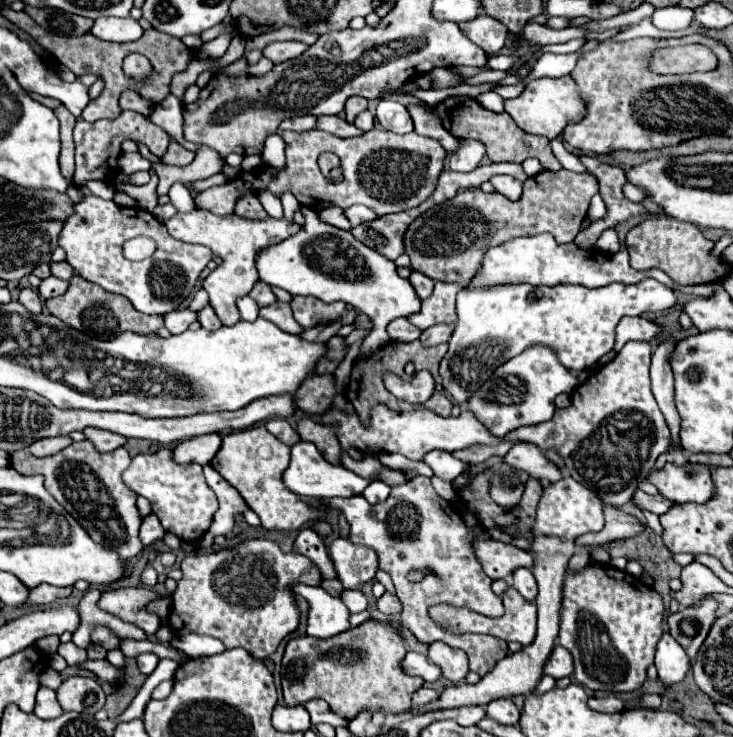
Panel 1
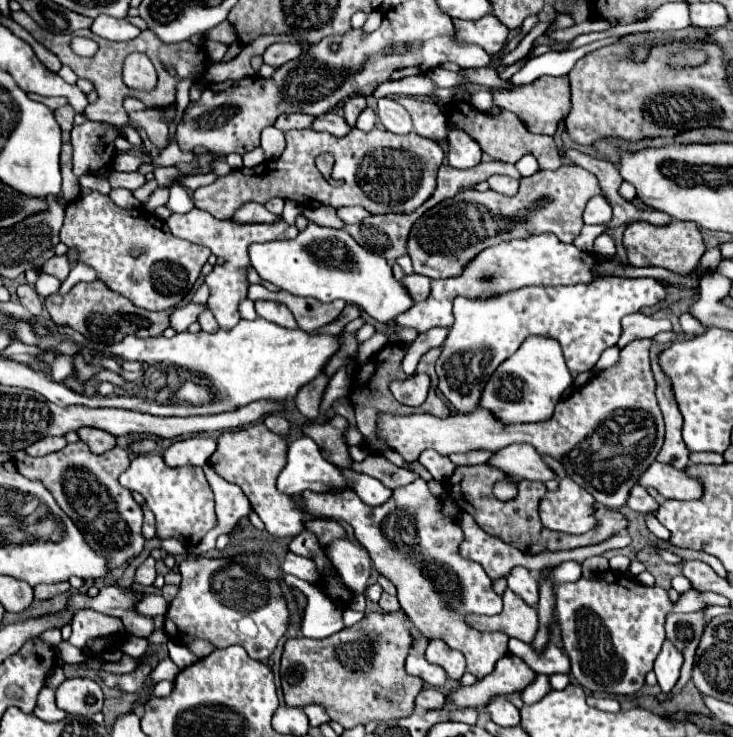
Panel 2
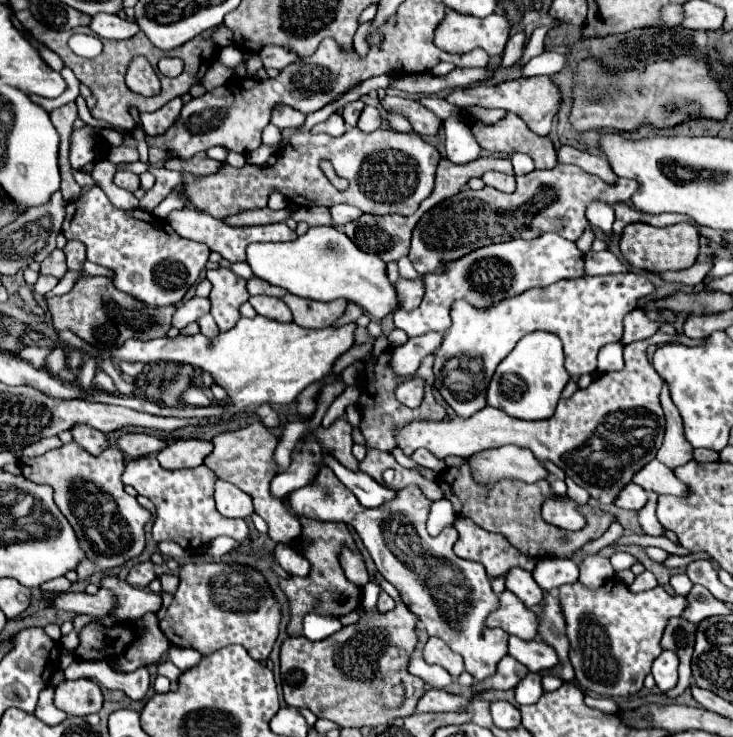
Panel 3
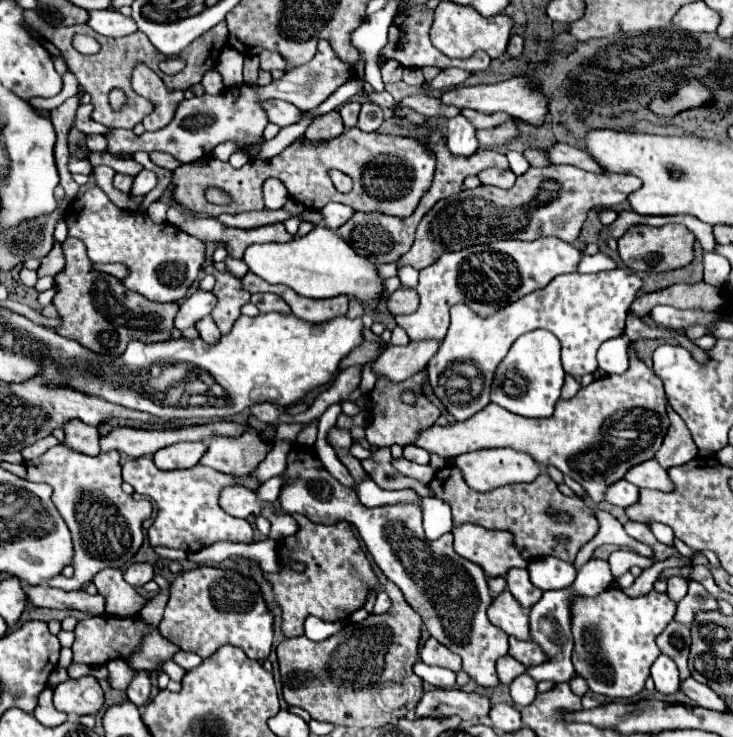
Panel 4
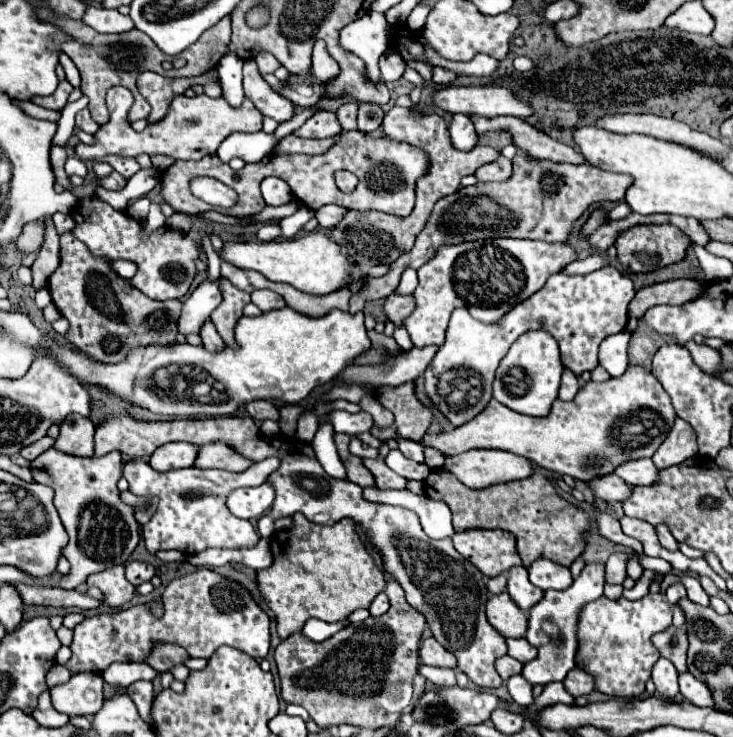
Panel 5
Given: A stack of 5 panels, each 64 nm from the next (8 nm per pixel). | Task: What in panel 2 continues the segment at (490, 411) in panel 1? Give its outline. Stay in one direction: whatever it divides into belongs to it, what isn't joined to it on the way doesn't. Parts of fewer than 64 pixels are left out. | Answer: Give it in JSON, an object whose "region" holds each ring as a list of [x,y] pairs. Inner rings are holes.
{"region":[[[528,336],[518,352],[504,360],[490,376],[480,406],[488,408],[506,424],[544,422],[554,414],[554,406],[568,386],[572,386],[572,376],[564,364],[560,344],[554,338]]]}

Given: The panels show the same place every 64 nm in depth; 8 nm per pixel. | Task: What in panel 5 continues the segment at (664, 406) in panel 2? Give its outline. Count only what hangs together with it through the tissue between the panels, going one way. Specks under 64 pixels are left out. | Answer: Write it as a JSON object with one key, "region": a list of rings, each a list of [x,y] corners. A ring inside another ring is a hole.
{"region":[[[678,418],[674,428],[670,430],[668,438],[662,442],[658,452],[652,456],[652,462],[658,466],[658,470],[662,470],[662,468],[670,468],[674,464],[680,464],[696,454],[698,454],[696,432],[688,422]]]}

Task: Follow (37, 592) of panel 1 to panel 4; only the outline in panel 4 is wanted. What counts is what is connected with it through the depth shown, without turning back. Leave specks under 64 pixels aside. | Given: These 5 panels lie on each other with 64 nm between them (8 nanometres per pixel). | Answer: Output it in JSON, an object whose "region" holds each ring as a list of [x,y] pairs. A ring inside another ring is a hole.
{"region":[[[62,444],[46,450],[42,456],[24,462],[30,482],[44,482],[54,488],[52,502],[64,518],[74,544],[74,576],[54,576],[48,586],[62,590],[80,590],[94,574],[104,568],[122,568],[142,546],[142,520],[150,516],[150,502],[136,502],[122,492],[120,454],[106,452],[98,456],[78,454]]]}

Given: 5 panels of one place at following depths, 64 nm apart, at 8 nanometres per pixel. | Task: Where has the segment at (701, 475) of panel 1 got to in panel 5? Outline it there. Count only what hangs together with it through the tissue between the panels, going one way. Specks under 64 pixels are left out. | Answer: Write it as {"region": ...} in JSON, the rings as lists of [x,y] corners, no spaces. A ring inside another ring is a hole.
{"region":[[[638,458],[638,460],[628,460],[618,464],[614,474],[620,476],[630,486],[648,486],[650,482],[654,482],[658,468],[650,458]]]}

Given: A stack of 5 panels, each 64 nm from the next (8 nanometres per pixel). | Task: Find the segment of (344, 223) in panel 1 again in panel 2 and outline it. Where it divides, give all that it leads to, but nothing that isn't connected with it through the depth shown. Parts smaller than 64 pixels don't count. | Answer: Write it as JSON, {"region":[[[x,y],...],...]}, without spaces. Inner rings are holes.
{"region":[[[318,206],[318,208],[304,208],[302,210],[302,216],[306,220],[312,220],[314,224],[320,224],[320,226],[332,226],[332,228],[344,228],[342,220],[338,220],[336,216],[336,210],[332,206]]]}

